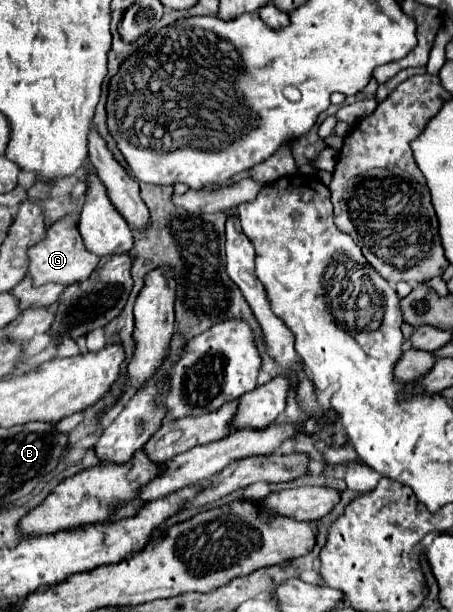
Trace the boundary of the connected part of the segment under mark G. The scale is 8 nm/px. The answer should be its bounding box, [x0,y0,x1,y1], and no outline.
[29,214,99,286]

